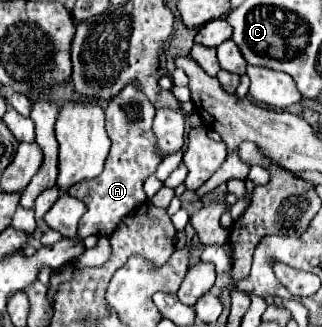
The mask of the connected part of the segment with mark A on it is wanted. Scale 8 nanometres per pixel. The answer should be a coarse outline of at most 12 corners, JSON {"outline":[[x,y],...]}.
{"outline":[[132,84],[106,106],[102,174],[68,194],[86,204],[78,236],[110,236],[138,208],[156,108]]}

